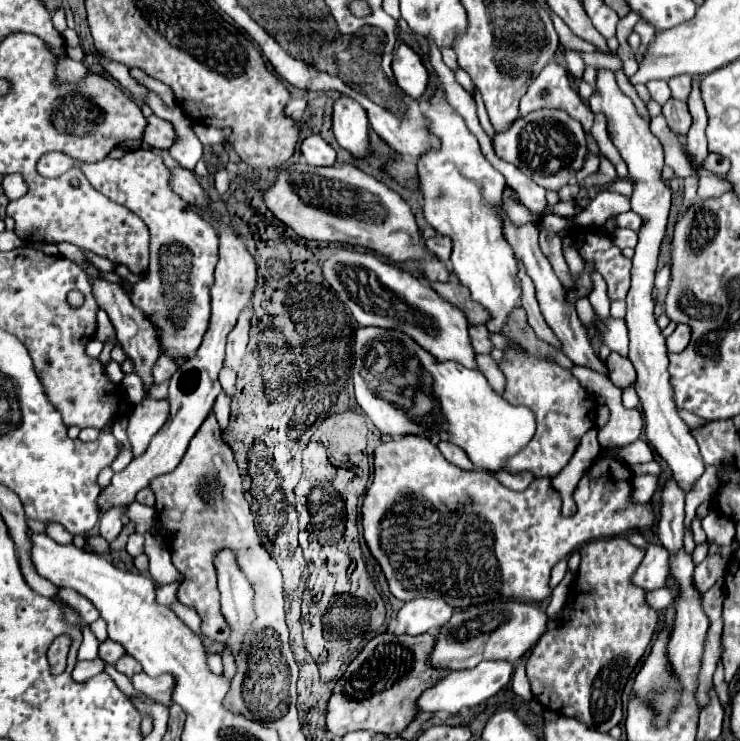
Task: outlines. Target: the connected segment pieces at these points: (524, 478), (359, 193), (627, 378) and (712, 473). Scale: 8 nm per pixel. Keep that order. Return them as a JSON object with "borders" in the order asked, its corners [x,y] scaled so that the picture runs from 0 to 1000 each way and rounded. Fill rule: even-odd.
{"borders":[[[[676,634],[665,640],[666,644],[677,653],[695,663],[709,661],[720,649],[722,642],[716,637],[705,637],[703,640],[689,640],[682,634]]],[[[395,221],[389,229],[378,229],[370,248],[354,259],[354,267],[359,281],[381,302],[414,324],[495,332],[524,345],[530,354],[573,351],[581,343],[568,324],[554,278],[532,256],[476,221],[451,221],[443,227]]],[[[827,475],[822,483],[822,502],[827,505],[827,518],[832,518],[841,526],[857,521],[859,516],[859,499],[854,497],[854,489],[832,475]]],[[[964,628],[954,630],[951,640],[941,649],[938,659],[926,672],[924,709],[934,715],[934,704],[941,687],[949,677],[959,676],[970,660],[969,633]]]]}

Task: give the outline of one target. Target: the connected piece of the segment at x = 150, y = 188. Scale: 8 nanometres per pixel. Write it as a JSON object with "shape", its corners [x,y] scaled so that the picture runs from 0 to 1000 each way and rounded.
{"shape":[[[203,202],[173,205],[170,211],[159,216],[143,213],[138,219],[111,221],[108,227],[122,243],[122,248],[135,262],[141,262],[146,270],[157,275],[176,281],[184,291],[189,291],[197,300],[203,310],[203,367],[197,378],[184,381],[184,383],[176,383],[168,378],[165,389],[173,394],[173,399],[178,399],[178,410],[184,410],[184,416],[189,416],[211,440],[211,448],[216,453],[219,478],[232,486],[257,483],[273,464],[273,453],[284,432],[284,397],[281,394],[284,394],[284,386],[289,383],[289,359],[295,351],[295,318],[289,308],[254,273],[249,273],[243,265],[238,265],[238,259],[232,259],[230,227],[222,221],[222,216],[214,208]]]}

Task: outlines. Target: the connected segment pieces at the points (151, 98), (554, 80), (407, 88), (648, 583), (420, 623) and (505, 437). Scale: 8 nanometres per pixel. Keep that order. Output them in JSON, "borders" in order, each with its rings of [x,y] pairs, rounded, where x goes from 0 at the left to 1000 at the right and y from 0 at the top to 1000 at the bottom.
{"borders":[[[[200,124],[197,140],[205,146],[205,151],[222,162],[227,162],[235,170],[238,178],[238,192],[232,194],[232,200],[227,202],[230,211],[254,229],[262,229],[265,219],[273,213],[273,192],[268,189],[268,184],[262,181],[254,157],[249,157],[249,151],[238,143],[238,146],[227,146],[211,127]]],[[[751,84],[735,89],[714,116],[714,124],[703,132],[703,157],[714,157],[730,146],[757,146],[759,151],[768,151],[768,157],[778,159],[792,178],[800,175],[800,148],[773,119],[768,94]]],[[[541,59],[538,67],[532,70],[530,94],[532,94],[538,116],[551,130],[568,132],[568,130],[576,127],[578,105],[581,105],[578,94],[576,94],[570,78],[551,59]]],[[[854,718],[850,731],[872,742],[872,752],[854,777],[854,788],[870,796],[895,794],[903,777],[904,746],[895,734],[877,733],[865,718]]],[[[562,807],[549,812],[535,837],[535,856],[554,856],[565,858],[573,853],[584,853],[597,848],[611,834],[611,821],[600,810],[581,810],[581,807]]],[[[481,443],[476,494],[481,540],[514,583],[530,588],[562,586],[584,594],[586,599],[605,594],[622,602],[641,623],[641,629],[651,634],[676,634],[686,615],[695,615],[719,594],[724,580],[722,556],[716,551],[692,548],[678,540],[678,534],[665,526],[659,513],[646,499],[632,499],[616,489],[592,489],[554,453],[546,453],[546,448],[524,445],[524,459],[519,456],[522,448],[514,443]]]]}

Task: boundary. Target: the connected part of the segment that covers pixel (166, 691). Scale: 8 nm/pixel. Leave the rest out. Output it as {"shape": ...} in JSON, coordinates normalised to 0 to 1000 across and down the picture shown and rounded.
{"shape":[[[189,907],[184,912],[178,912],[178,923],[184,931],[195,934],[197,939],[219,947],[222,953],[230,953],[232,945],[230,945],[230,937],[232,937],[232,912],[216,912],[216,915],[203,915],[200,910]]]}

